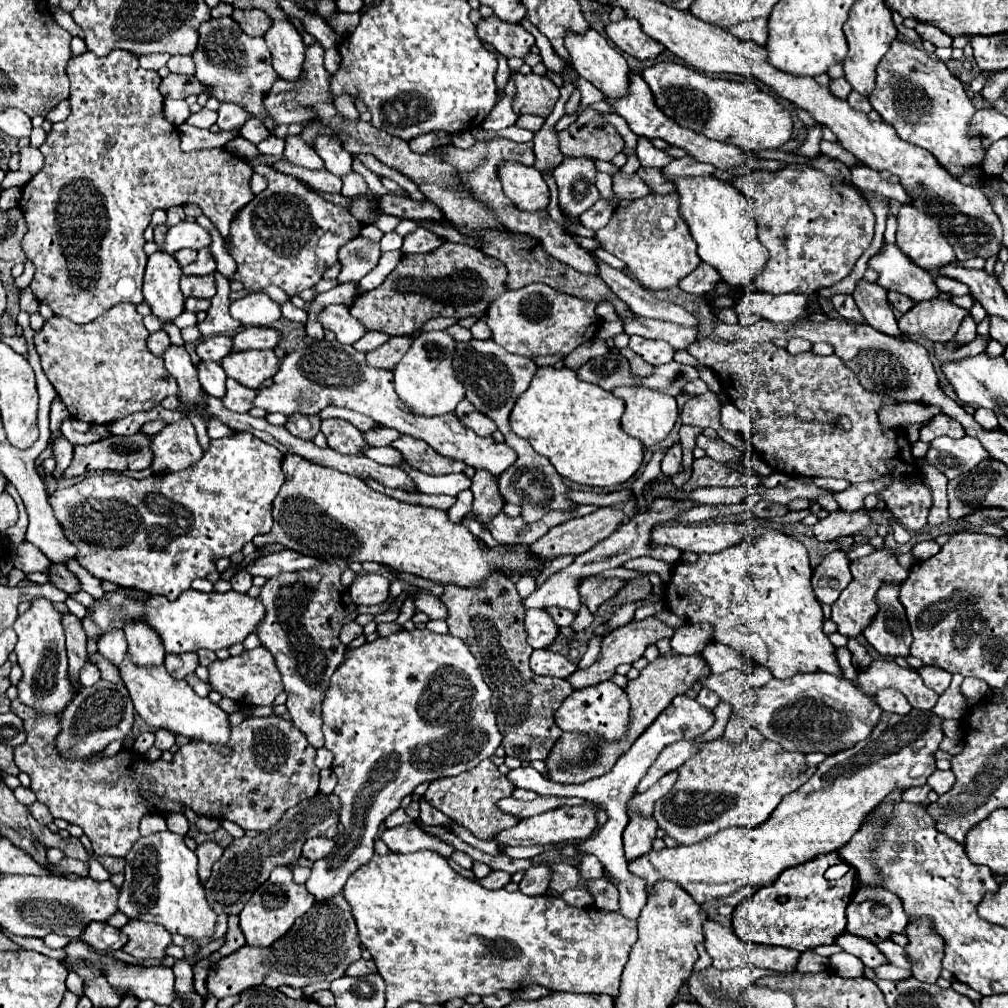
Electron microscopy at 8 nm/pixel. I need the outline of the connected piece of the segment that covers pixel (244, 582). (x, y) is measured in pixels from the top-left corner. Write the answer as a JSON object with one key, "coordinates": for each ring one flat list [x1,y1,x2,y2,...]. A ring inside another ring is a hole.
{"coordinates":[[241,571,241,573,237,573,233,579,231,579,231,585,233,585,233,589,237,591,237,593,247,593,249,589,251,589,251,575,249,573,245,573,245,571]]}

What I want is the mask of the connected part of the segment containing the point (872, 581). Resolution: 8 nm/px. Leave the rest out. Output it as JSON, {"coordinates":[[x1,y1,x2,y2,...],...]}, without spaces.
{"coordinates":[[881,547,881,549,875,549,873,553,869,553,867,557,861,557,857,561,851,561,849,565,851,569,851,583,843,589,841,597,837,599,837,603,833,603,833,615,831,619,837,623,839,627,839,633,845,635,847,639,855,639,859,635,863,635,863,631,871,625,875,613,879,611,879,605,875,601,875,595,879,591,879,587,883,583,903,583,907,577,909,577,909,571,905,567,899,565,897,561,897,555,887,549,887,547]]}

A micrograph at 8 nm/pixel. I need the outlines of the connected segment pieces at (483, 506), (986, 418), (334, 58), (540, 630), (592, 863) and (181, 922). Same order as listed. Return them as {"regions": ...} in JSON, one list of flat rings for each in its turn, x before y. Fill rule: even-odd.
{"regions":[[[475,471,471,491,475,495,473,511,477,511,477,517,481,523,485,523,485,519,489,519,489,515,493,515,493,511,503,509,503,499,499,495,499,487,493,483,493,479,489,479,489,475,485,475,485,471]],[[979,407,979,409,975,411,975,415,973,415,973,417,975,417,975,421,977,421,981,427,987,427,987,429,997,429,997,427,999,427,995,411,989,411,989,409]],[[328,49,324,54,324,67,332,75,339,67,341,57,337,49]],[[527,609,525,629,527,629,527,643,533,649,547,649,559,635,559,627,543,609]],[[581,855,577,871,579,871,581,877,585,877,585,881,603,877,603,867,601,867,601,863,599,863,599,859,595,855]],[[161,831,143,837,125,855,125,861,125,881,119,889,119,911,129,919,159,923,171,935,179,933,193,945,207,945,213,939,217,915,205,899,205,889,197,875,197,857,187,849,183,835]]]}

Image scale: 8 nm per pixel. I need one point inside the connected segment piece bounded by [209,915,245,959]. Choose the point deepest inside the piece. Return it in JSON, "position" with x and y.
{"position":[235,939]}

